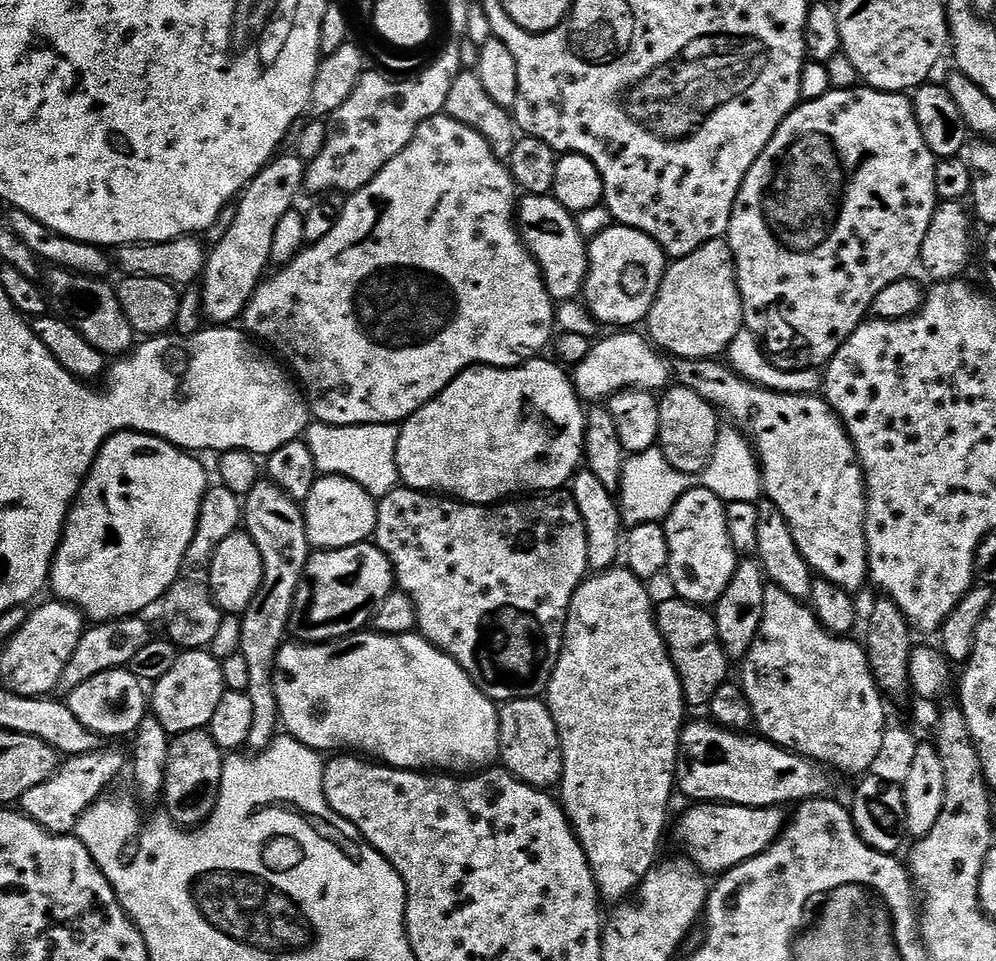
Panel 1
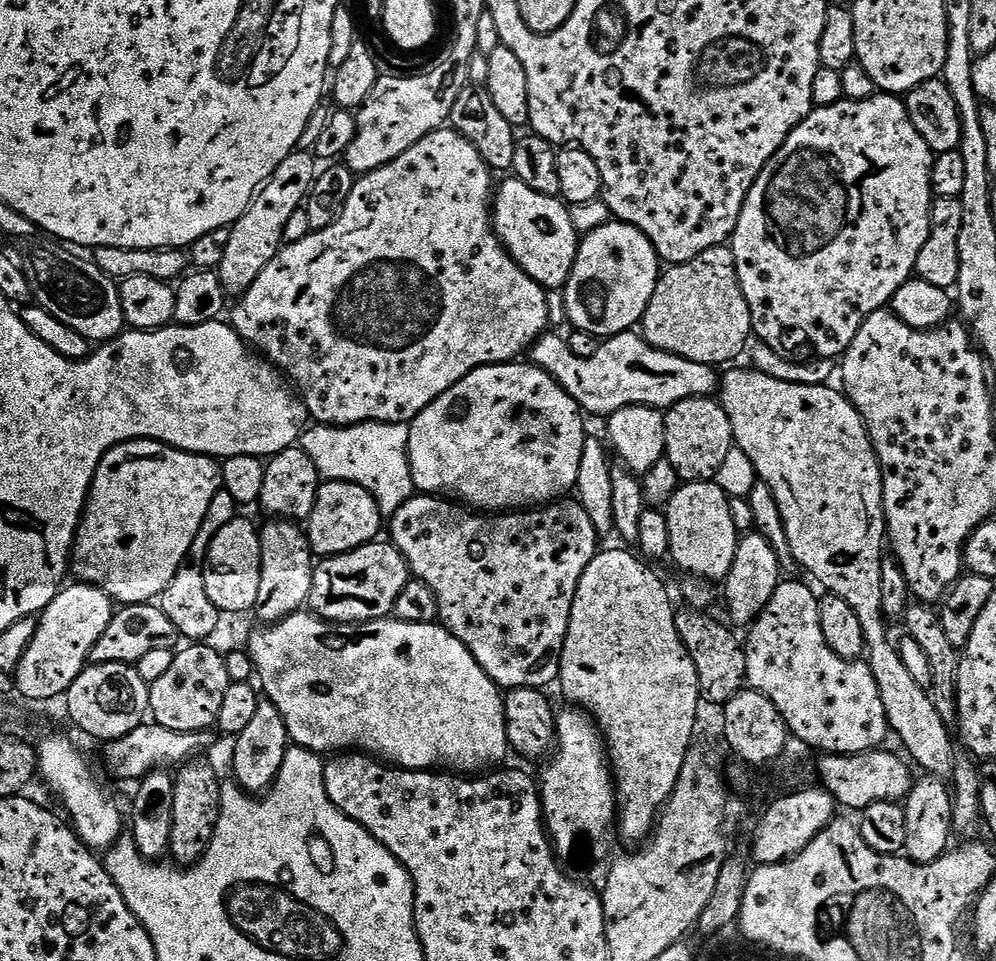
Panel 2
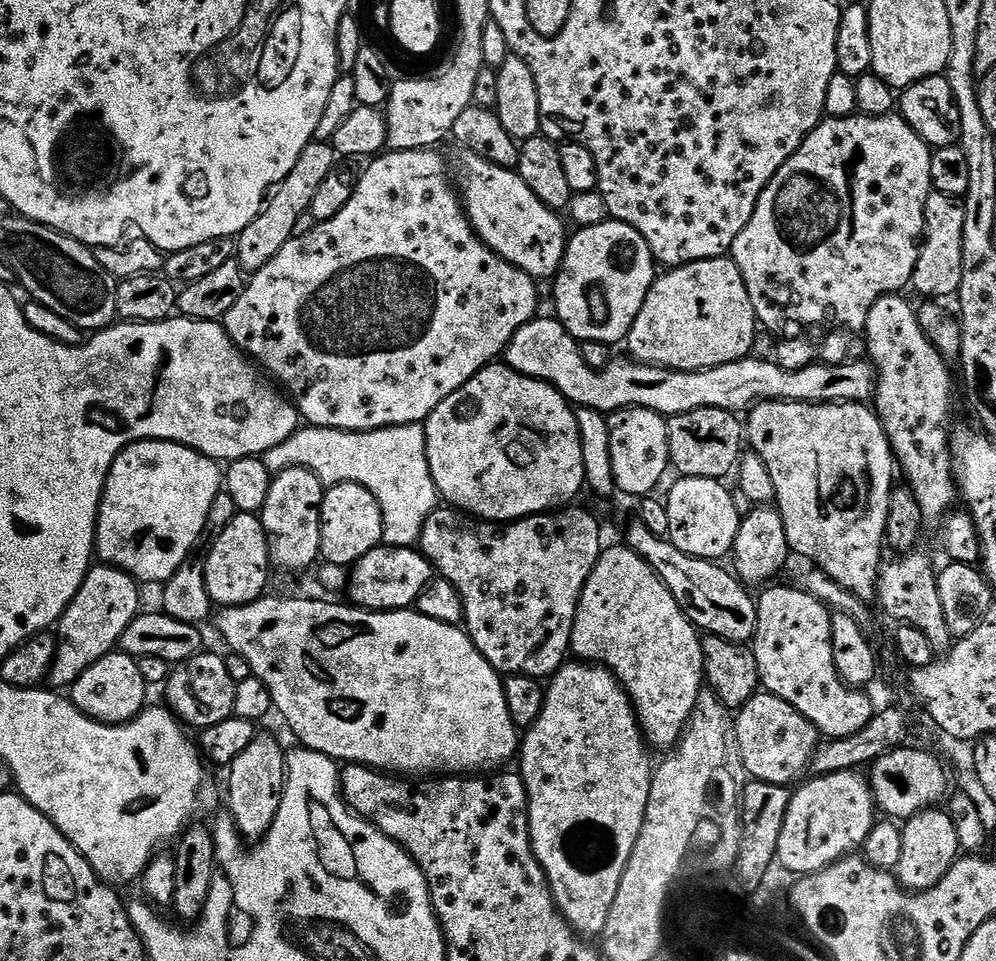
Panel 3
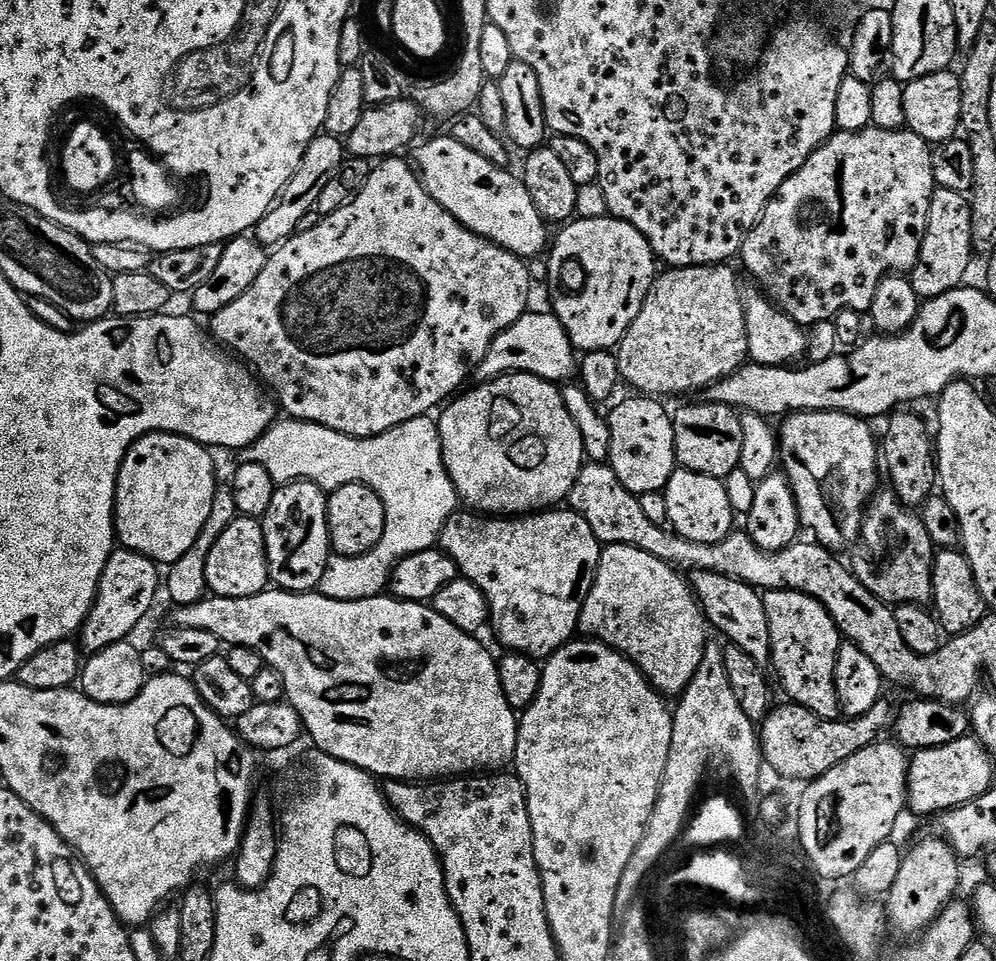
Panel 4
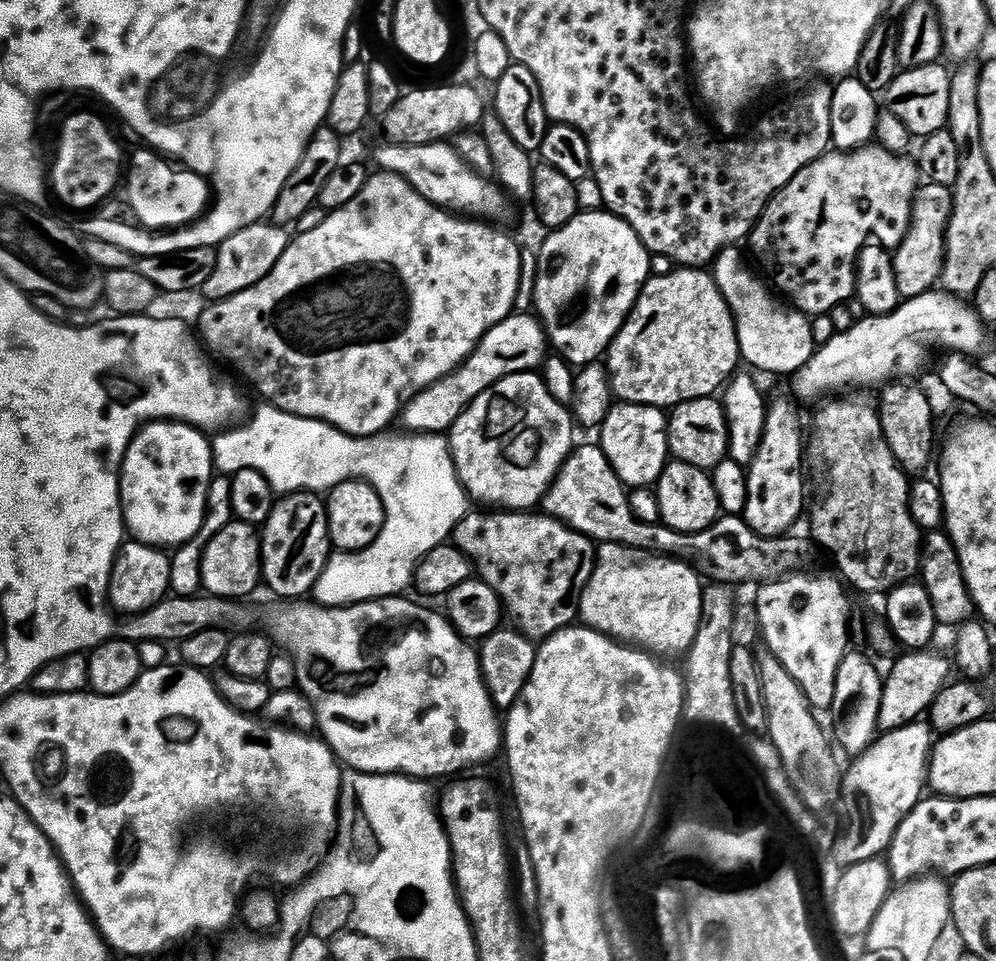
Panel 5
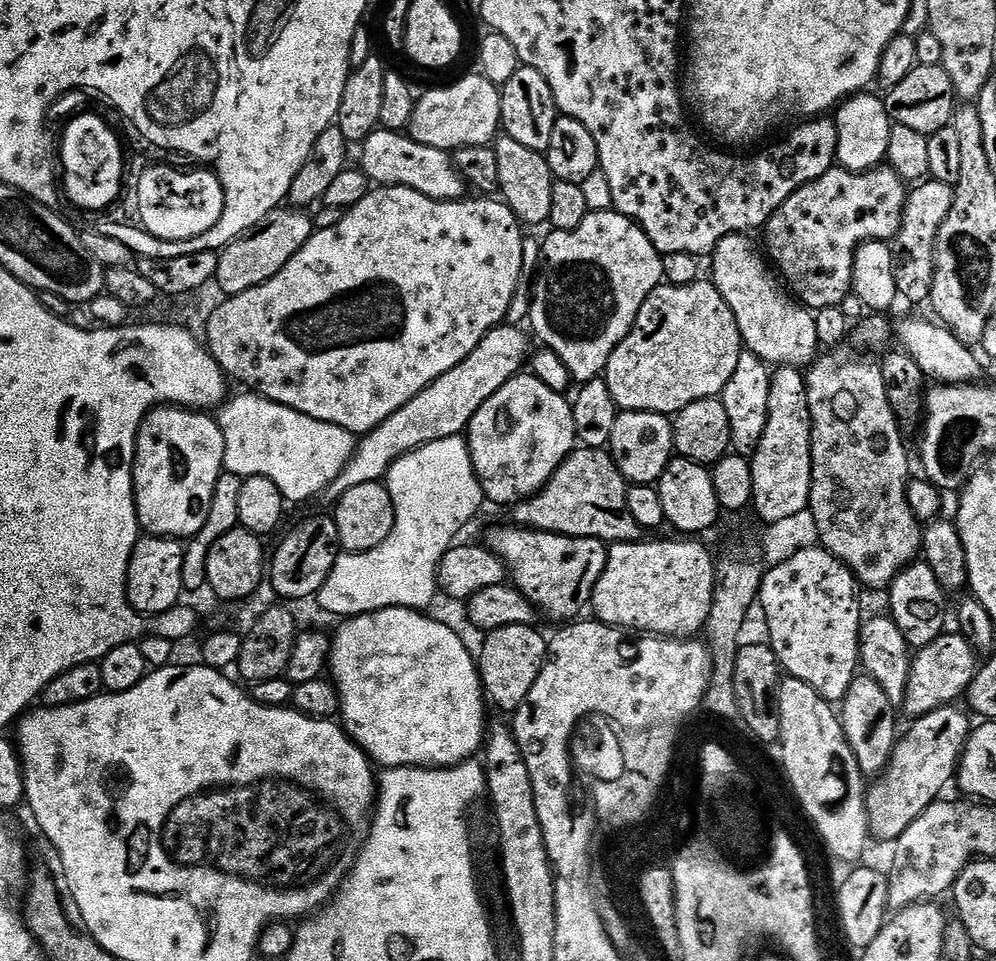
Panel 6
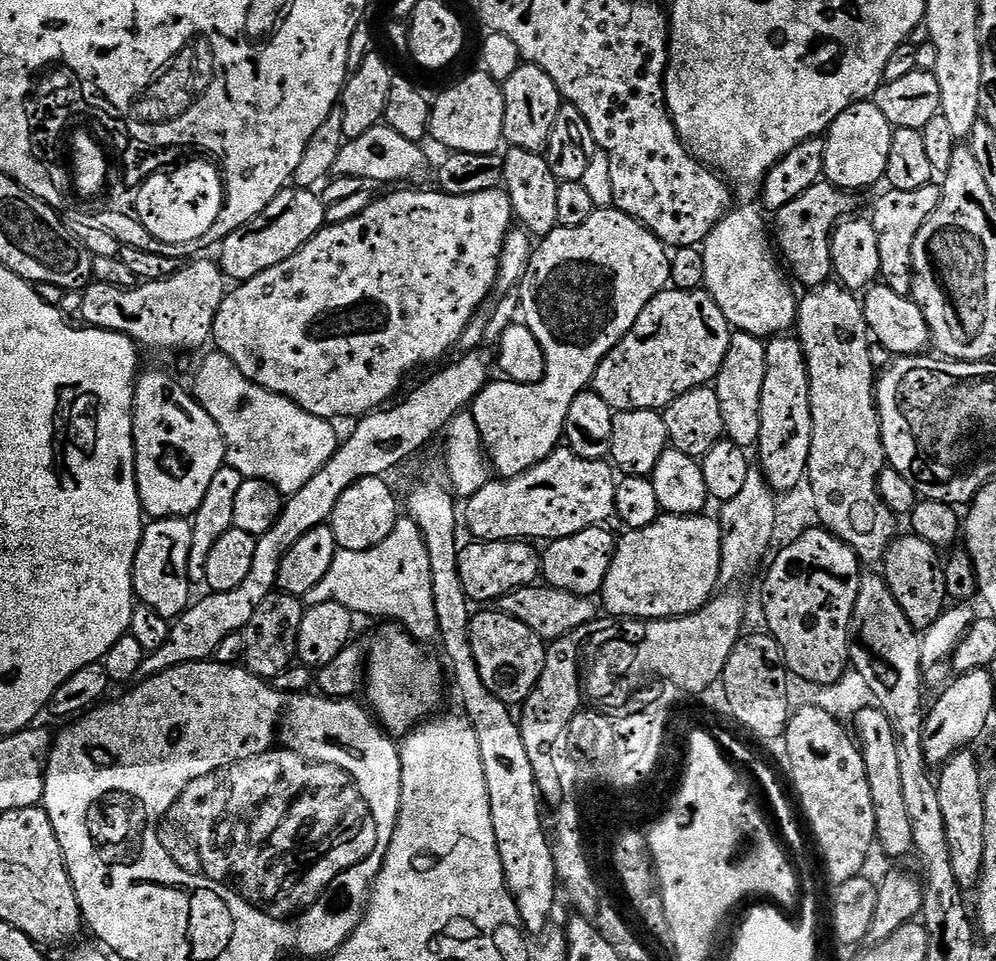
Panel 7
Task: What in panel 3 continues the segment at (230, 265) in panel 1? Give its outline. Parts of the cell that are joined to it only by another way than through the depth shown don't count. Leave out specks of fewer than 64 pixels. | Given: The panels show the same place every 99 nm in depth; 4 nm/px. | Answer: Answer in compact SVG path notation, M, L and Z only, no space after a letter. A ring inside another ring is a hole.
M313 142L306 146L306 150L302 150L294 170L290 170L284 181L271 189L259 214L253 218L250 226L246 226L235 237L235 259L245 273L255 274L262 270L262 266L266 266L266 262L270 262L270 258L274 258L274 254L278 254L278 250L282 250L282 246L286 246L286 242L292 239L298 218L302 218L302 214L311 209L314 194L318 186L322 186L322 178L330 174L336 163L338 157L331 143Z

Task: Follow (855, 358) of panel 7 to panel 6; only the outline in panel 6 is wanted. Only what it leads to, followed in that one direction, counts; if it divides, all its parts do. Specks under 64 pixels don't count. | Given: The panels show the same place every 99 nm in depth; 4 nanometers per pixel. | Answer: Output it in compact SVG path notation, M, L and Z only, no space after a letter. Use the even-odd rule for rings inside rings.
M832 350L827 354L821 355L807 369L806 381L808 387L810 418L812 419L812 485L809 492L808 507L814 516L816 523L819 543L834 558L838 558L853 574L857 581L868 588L887 589L894 578L909 564L917 563L918 557L922 552L922 524L917 520L916 515L910 510L908 501L908 482L910 473L908 473L908 448L904 445L904 436L901 425L896 418L896 412L890 406L888 397L888 382L884 379L880 364L874 362L871 364L868 360L863 360L856 352L842 352L843 350Z

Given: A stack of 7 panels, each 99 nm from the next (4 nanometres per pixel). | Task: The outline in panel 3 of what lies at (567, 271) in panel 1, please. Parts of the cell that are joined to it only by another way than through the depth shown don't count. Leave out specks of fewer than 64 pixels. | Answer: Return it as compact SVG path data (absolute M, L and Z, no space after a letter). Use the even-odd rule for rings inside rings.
M464 152L461 157L464 177L460 184L458 180L458 188L468 220L480 241L537 282L555 277L560 271L560 263L564 261L565 221L560 221L556 217L559 215L536 197L534 190L522 182L519 172L494 166L473 152Z

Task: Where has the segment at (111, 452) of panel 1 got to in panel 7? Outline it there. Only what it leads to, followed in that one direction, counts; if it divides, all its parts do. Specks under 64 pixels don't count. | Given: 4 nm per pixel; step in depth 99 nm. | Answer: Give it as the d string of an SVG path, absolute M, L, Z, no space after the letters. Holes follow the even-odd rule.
M152 372L145 380L143 377L136 384L136 406L132 413L132 433L134 434L134 442L136 443L136 485L140 491L140 505L144 507L145 513L152 520L174 520L177 518L195 517L196 511L202 506L202 502L206 498L206 494L218 474L218 470L225 467L226 464L224 436L220 432L220 427L214 422L214 418L210 418L207 410L190 395L189 389L187 392L182 385L175 384L164 372Z

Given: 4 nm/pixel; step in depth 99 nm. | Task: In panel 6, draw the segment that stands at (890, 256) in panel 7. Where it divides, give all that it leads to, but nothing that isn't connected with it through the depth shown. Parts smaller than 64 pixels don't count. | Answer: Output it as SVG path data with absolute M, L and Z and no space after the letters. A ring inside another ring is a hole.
M931 178L917 183L907 193L904 204L904 216L901 218L900 229L891 241L892 256L896 260L896 291L912 304L920 304L932 294L932 271L936 261L936 239L940 227L952 209L956 193L950 185Z

